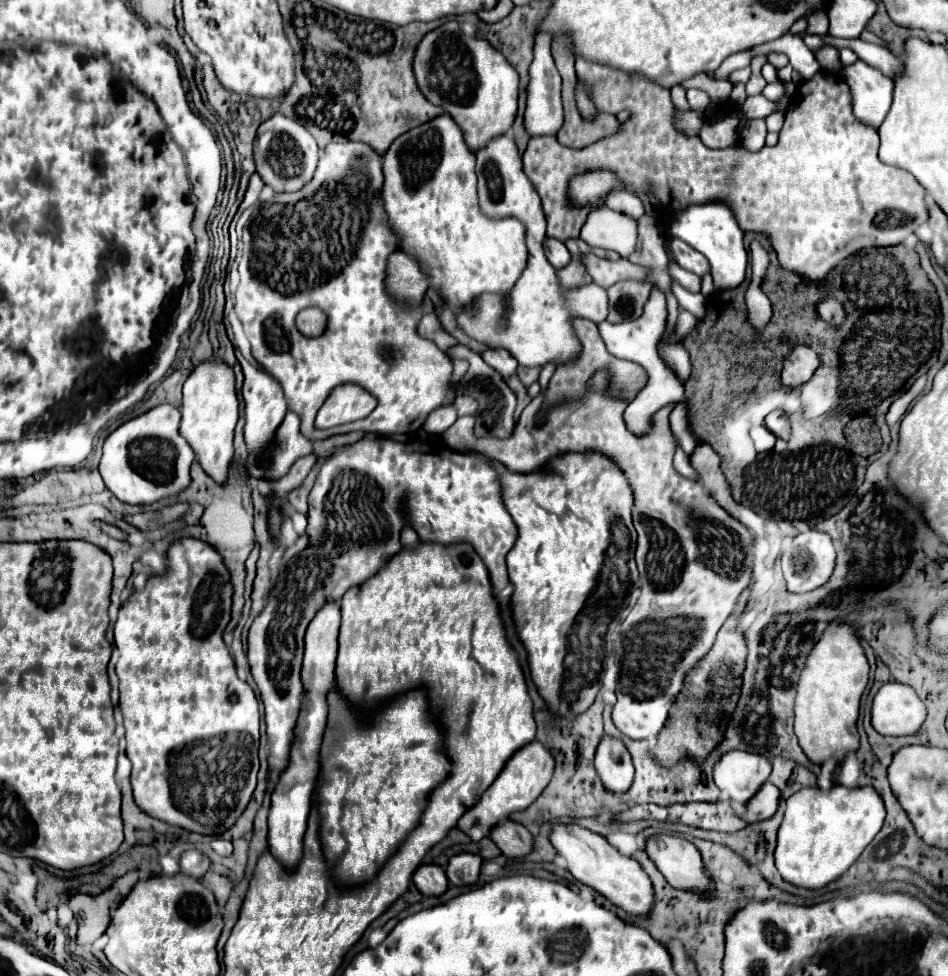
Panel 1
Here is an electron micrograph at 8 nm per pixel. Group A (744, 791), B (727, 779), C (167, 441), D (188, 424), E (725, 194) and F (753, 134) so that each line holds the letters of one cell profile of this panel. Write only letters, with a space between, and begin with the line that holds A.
A B
C
D
E
F

